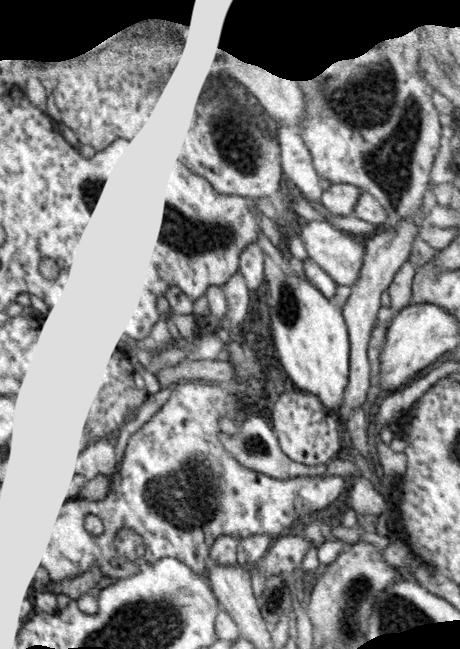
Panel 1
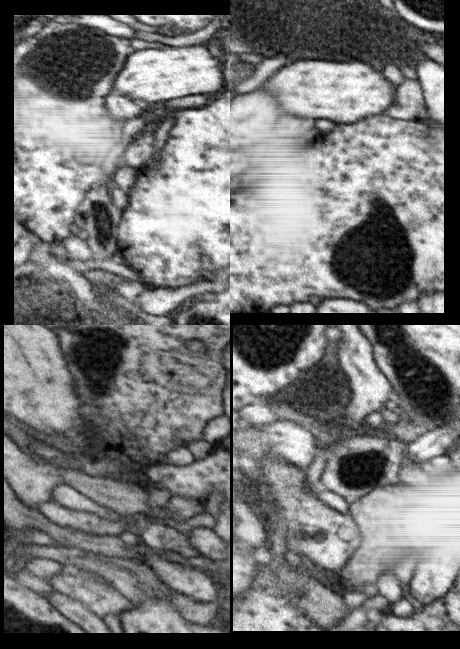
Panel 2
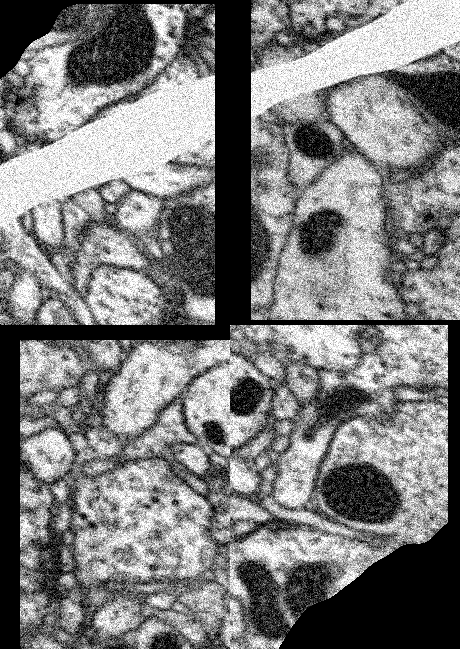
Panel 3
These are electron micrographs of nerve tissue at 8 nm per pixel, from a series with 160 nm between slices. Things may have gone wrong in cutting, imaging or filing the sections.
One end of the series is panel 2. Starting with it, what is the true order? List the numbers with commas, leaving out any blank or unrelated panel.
2, 1, 3

